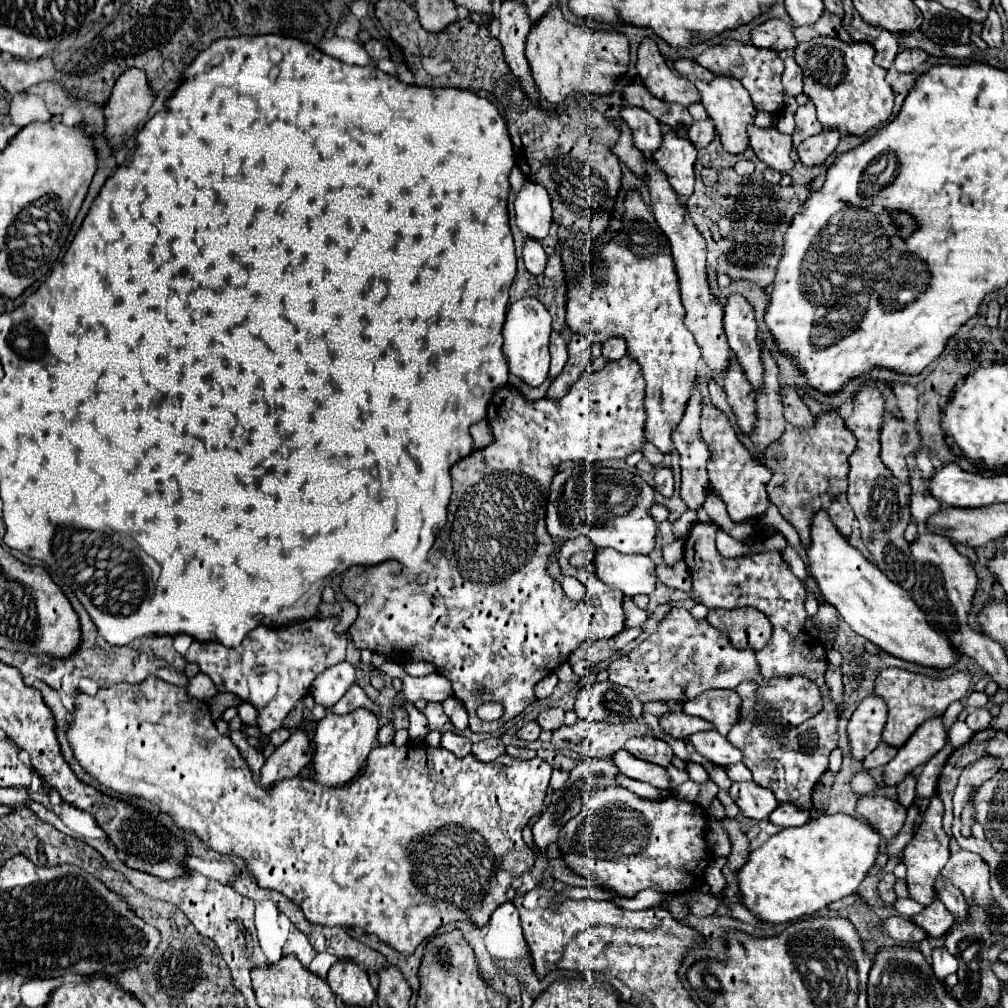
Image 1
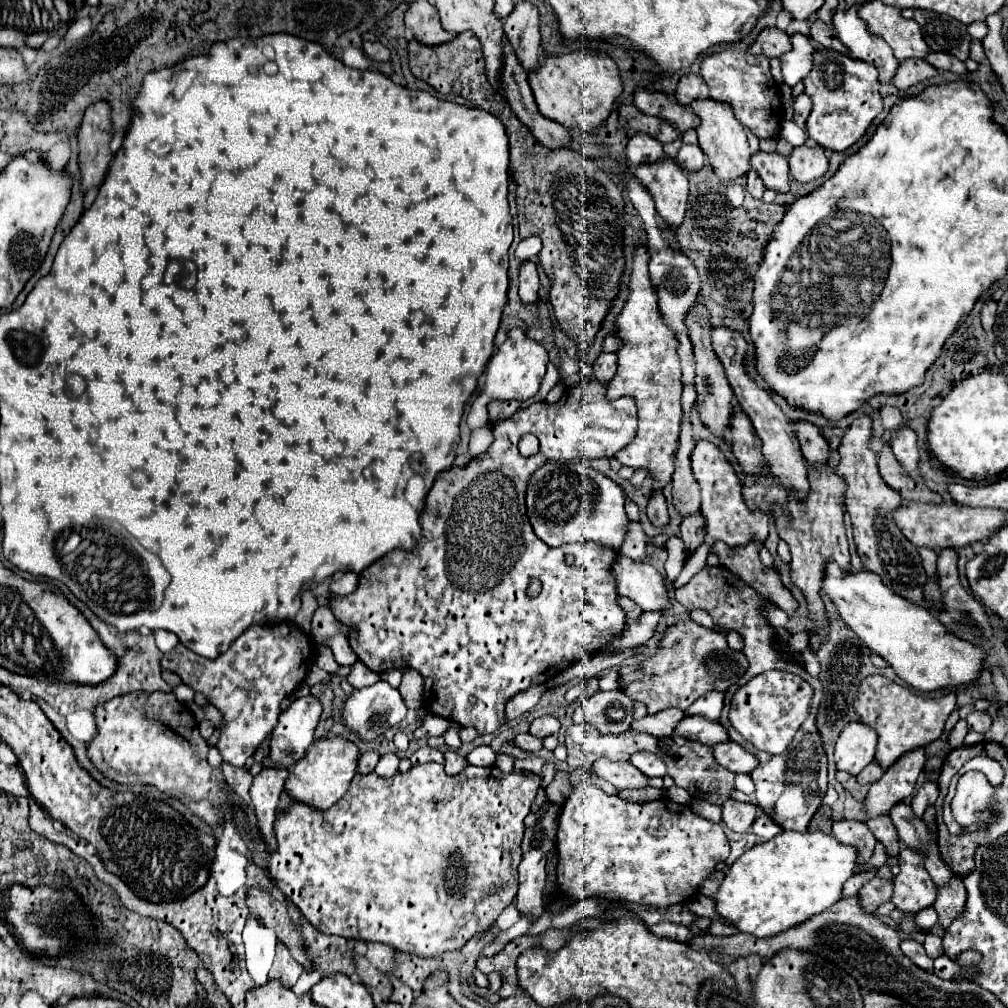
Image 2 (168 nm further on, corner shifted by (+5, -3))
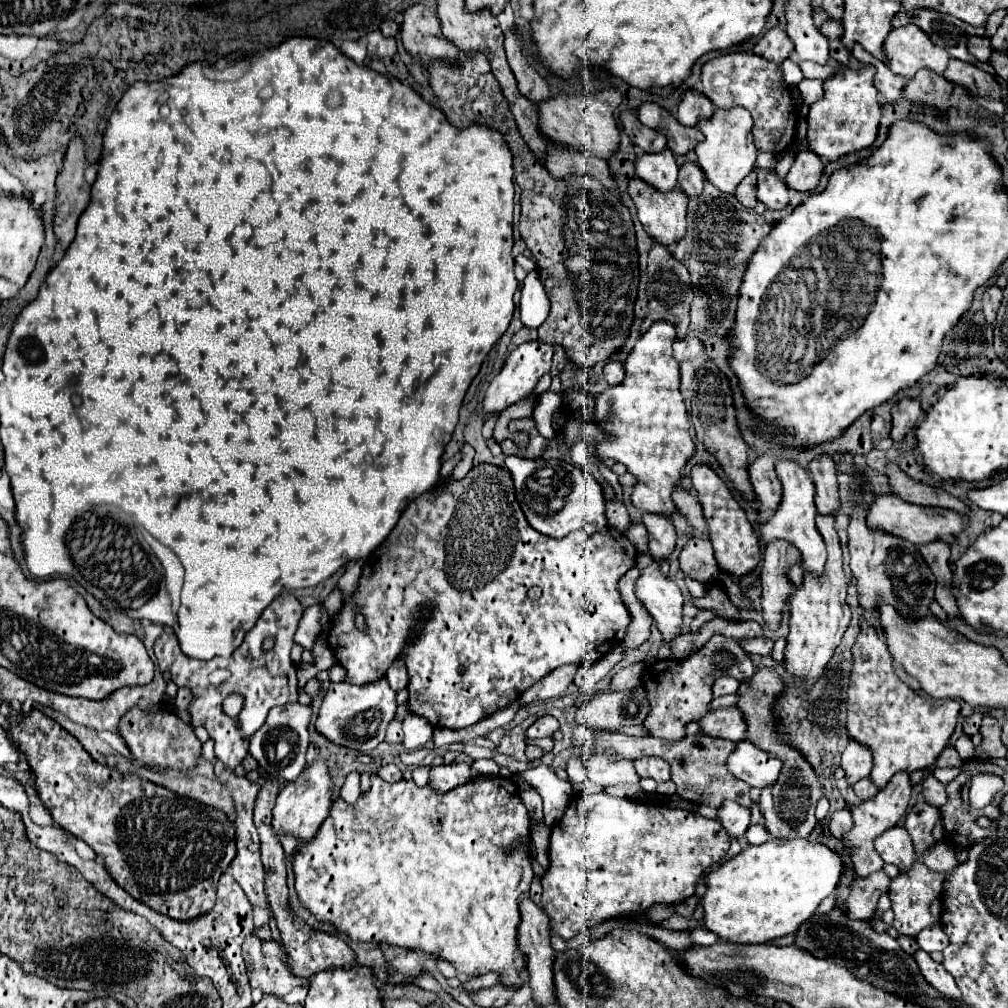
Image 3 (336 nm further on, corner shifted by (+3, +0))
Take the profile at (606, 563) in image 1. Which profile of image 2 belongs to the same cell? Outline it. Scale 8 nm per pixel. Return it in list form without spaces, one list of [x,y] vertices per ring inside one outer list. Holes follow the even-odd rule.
[[[620,554],[614,564],[614,576],[618,594],[634,600],[644,612],[666,612],[672,606],[664,578],[654,566]]]

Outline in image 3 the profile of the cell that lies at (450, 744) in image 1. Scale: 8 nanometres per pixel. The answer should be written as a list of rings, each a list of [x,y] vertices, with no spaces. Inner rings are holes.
[[[450,763],[450,765],[434,767],[430,771],[432,787],[438,789],[440,793],[444,793],[448,789],[454,789],[454,787],[466,783],[470,777],[472,777],[470,763]]]

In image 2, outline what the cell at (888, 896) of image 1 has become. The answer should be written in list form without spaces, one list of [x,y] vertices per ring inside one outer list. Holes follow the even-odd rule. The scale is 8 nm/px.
[[[872,878],[868,880],[860,892],[858,892],[858,898],[860,898],[860,906],[874,914],[876,908],[882,904],[882,902],[888,902],[892,896],[892,880],[882,880],[882,878]]]

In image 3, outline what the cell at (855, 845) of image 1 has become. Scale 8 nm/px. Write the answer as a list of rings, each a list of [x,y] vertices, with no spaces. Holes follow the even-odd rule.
[[[768,839],[762,845],[746,847],[736,857],[724,861],[718,871],[708,873],[708,891],[702,897],[704,925],[728,943],[766,943],[774,937],[792,935],[804,921],[808,921],[816,913],[818,905],[836,891],[842,871],[842,857],[826,845],[810,839]]]

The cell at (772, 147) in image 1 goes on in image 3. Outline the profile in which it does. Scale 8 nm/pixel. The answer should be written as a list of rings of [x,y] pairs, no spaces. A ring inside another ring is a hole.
[[[756,169],[758,191],[756,197],[766,203],[768,209],[784,209],[790,201],[790,189],[774,169]]]

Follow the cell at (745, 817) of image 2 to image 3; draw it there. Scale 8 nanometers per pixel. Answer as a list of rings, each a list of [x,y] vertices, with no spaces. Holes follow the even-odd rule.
[[[726,801],[718,809],[718,819],[722,821],[722,827],[728,831],[728,835],[742,837],[750,827],[750,809],[734,801]]]

